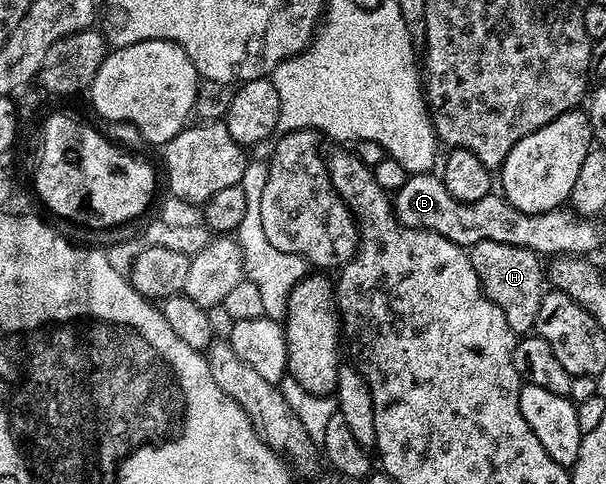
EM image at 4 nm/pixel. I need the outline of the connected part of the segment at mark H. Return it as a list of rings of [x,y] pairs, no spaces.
[[[479,242],[468,249],[469,261],[479,278],[485,296],[507,318],[507,326],[515,334],[529,334],[537,327],[539,302],[547,290],[547,276],[543,271],[540,255],[519,246],[507,246],[507,242]]]

